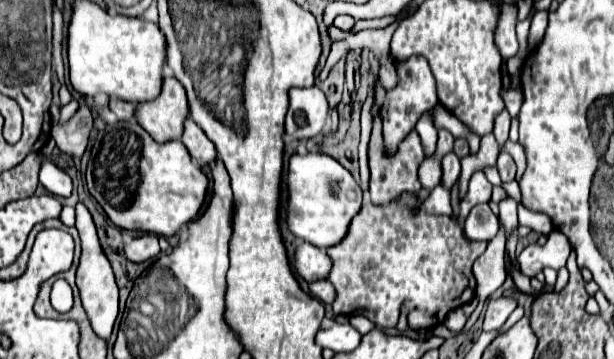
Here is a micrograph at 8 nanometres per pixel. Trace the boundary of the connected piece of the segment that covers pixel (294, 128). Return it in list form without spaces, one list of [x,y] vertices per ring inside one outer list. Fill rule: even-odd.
[[[292,88],[290,90],[290,108],[286,116],[286,134],[298,140],[310,140],[318,136],[324,130],[324,124],[328,120],[328,98],[318,88]],[[304,112],[306,126],[298,124],[298,116]]]

